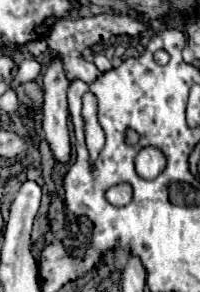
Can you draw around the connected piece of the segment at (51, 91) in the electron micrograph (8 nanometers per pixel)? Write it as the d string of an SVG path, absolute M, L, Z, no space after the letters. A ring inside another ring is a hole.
M59 57L51 59L43 77L43 133L49 149L59 163L71 159L71 139L69 139L69 111L67 111L67 87L63 63Z

